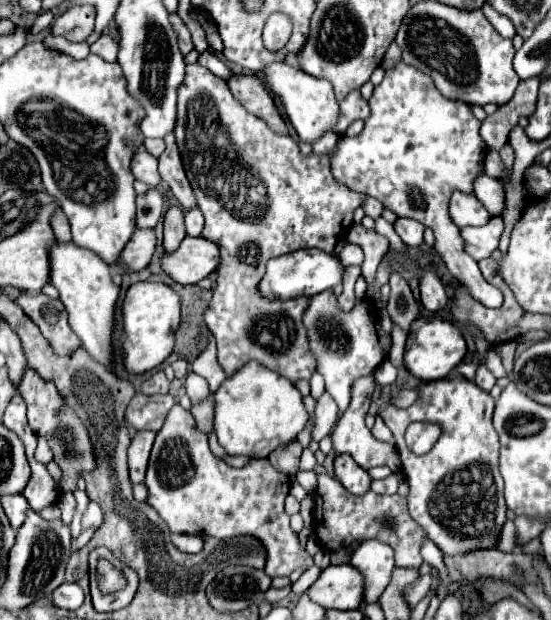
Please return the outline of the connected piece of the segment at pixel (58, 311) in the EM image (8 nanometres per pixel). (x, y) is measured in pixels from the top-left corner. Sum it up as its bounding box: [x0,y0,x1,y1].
[16,290,80,356]

